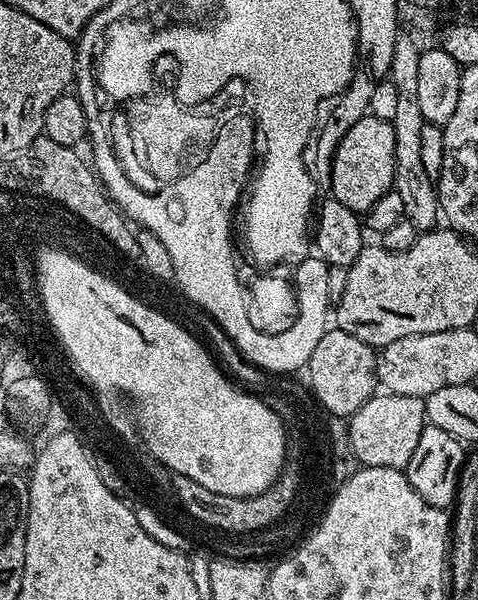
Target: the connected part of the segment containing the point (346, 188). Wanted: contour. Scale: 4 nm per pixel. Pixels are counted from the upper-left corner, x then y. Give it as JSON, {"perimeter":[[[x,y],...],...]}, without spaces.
{"perimeter":[[[368,114],[361,116],[355,126],[345,128],[336,141],[333,165],[329,168],[329,188],[332,199],[343,202],[347,210],[364,214],[383,194],[394,191],[395,130],[390,121]]]}

